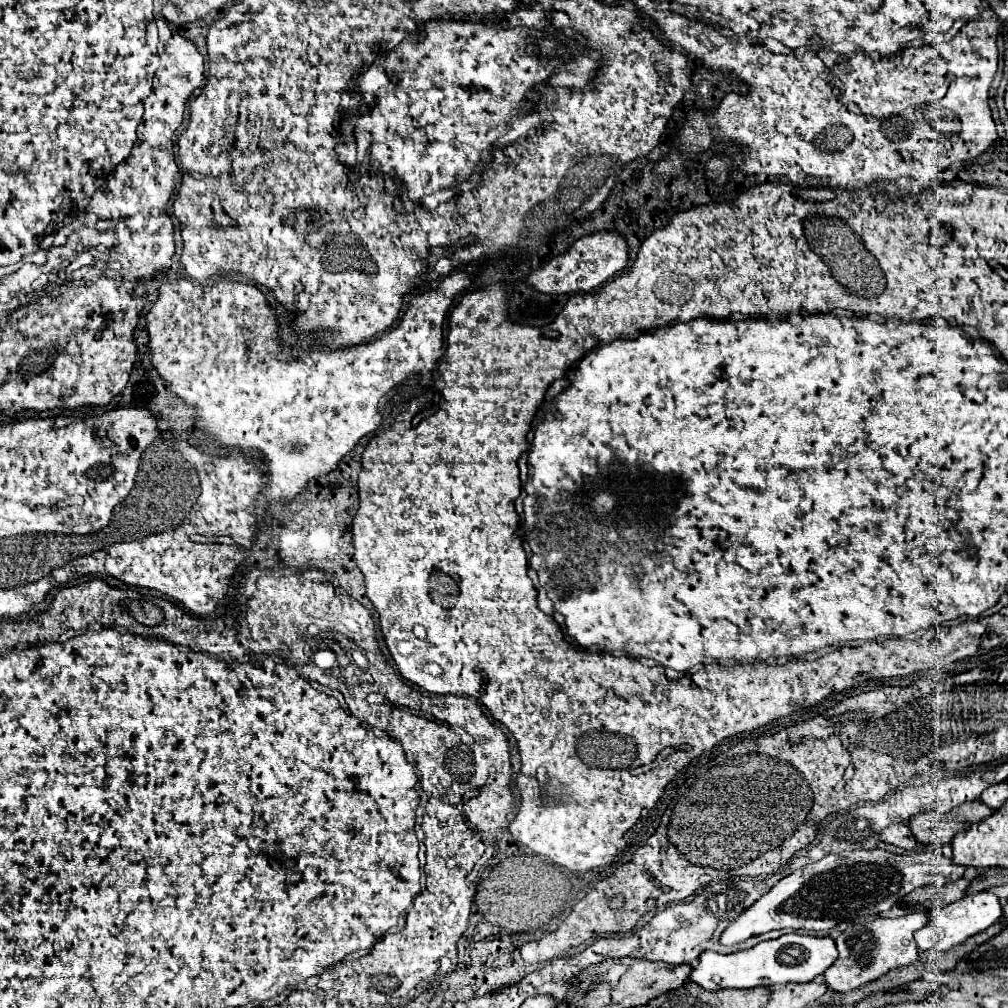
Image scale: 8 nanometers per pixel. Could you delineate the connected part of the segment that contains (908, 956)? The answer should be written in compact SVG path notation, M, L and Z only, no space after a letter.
M909 913L903 917L875 917L867 923L859 923L843 931L835 945L839 949L837 961L825 971L825 983L829 989L847 993L851 989L857 989L869 981L875 981L877 977L885 975L889 969L911 965L917 961L917 945L913 941L913 933L921 929L929 921L927 913Z

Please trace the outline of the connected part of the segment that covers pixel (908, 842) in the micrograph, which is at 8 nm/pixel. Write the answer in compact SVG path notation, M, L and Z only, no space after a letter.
M895 823L895 825L889 825L887 829L883 829L881 841L891 843L901 849L915 849L915 845L917 845L917 841L913 839L913 835L905 823Z

